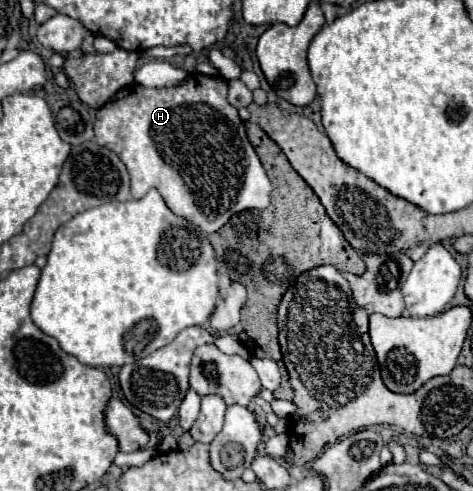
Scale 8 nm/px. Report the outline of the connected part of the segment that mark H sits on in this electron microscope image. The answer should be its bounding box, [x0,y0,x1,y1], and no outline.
[94,72,272,234]

